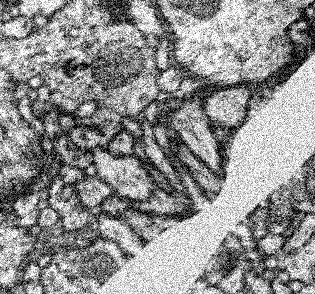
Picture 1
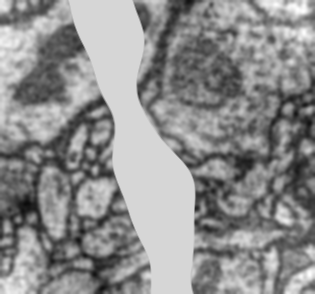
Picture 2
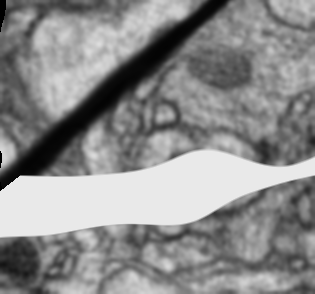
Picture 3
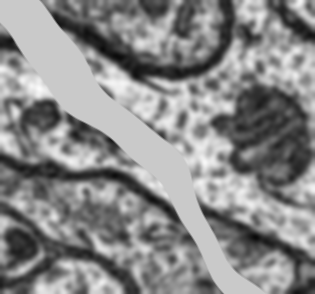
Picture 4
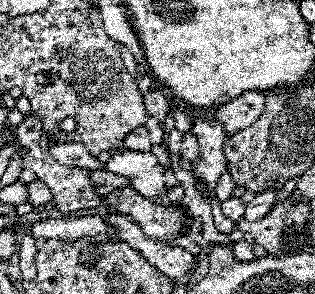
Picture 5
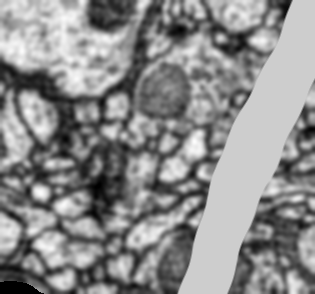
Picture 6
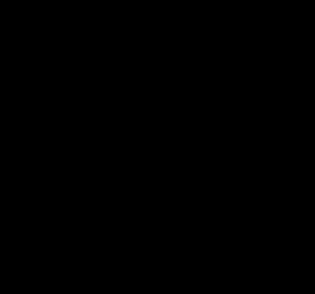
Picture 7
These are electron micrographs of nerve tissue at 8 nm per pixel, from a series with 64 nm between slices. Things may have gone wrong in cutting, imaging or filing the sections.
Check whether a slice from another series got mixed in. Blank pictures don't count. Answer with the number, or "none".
4

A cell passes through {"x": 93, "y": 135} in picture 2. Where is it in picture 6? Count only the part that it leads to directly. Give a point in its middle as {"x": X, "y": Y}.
{"x": 118, "y": 108}

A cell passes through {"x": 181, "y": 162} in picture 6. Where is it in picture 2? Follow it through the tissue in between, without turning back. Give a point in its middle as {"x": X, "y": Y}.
{"x": 92, "y": 199}

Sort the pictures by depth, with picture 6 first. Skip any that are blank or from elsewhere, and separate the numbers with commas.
6, 1, 5, 3, 2

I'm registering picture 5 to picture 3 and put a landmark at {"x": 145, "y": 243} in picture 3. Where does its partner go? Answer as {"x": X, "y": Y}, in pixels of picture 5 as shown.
{"x": 171, "y": 213}

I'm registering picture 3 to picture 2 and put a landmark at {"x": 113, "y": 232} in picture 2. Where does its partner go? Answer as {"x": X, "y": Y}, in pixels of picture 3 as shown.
{"x": 180, "y": 252}

